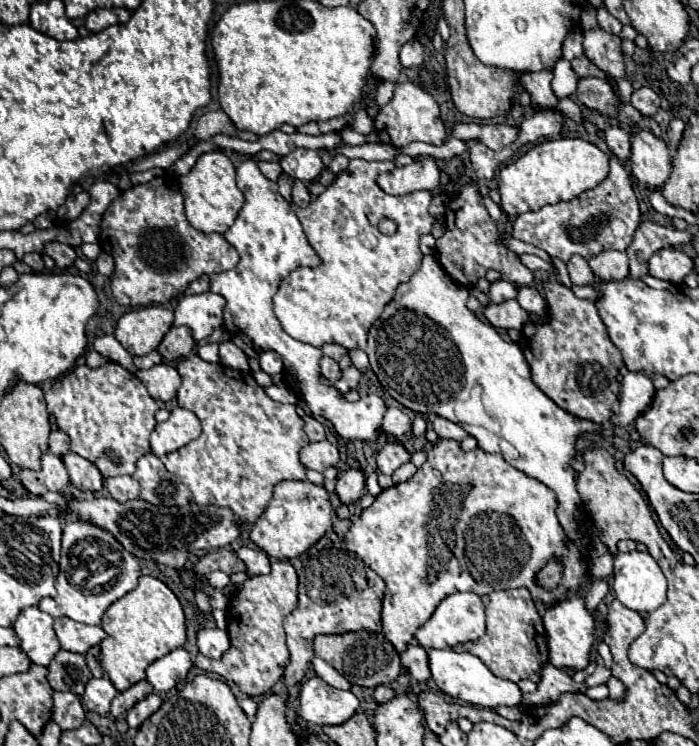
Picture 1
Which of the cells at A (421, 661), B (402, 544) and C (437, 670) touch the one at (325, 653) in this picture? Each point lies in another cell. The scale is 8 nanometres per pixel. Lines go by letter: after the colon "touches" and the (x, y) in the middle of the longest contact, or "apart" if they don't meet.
A: touches (400, 663)
B: touches (391, 642)
C: apart

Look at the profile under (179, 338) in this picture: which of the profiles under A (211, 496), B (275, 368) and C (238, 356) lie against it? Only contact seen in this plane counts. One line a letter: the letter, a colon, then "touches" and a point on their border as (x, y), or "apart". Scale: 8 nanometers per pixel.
A: touches (185, 356)
B: apart
C: apart

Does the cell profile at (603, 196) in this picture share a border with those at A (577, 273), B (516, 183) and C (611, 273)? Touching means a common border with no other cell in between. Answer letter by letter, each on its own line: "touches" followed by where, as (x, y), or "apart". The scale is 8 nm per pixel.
A: touches (577, 254)
B: touches (569, 199)
C: touches (605, 250)

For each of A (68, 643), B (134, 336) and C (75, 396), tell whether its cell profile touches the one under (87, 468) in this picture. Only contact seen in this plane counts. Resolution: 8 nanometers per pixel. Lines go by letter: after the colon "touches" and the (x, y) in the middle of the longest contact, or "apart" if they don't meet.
A: apart
B: apart
C: touches (89, 461)

